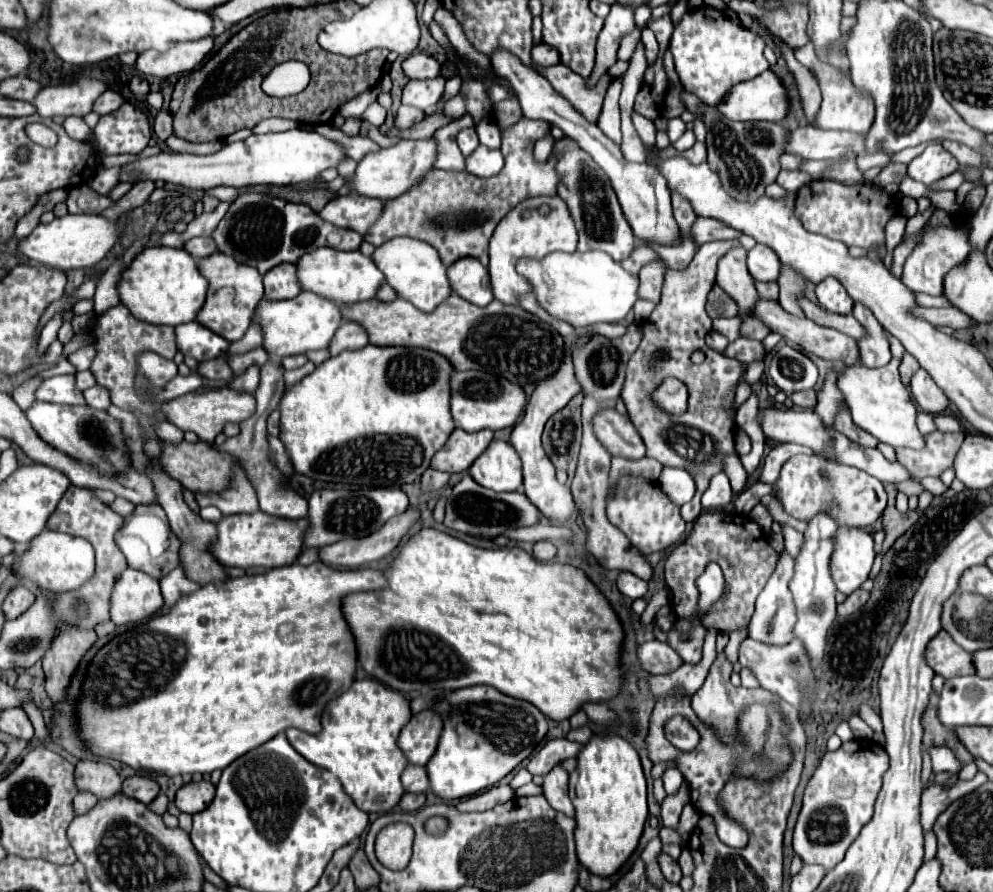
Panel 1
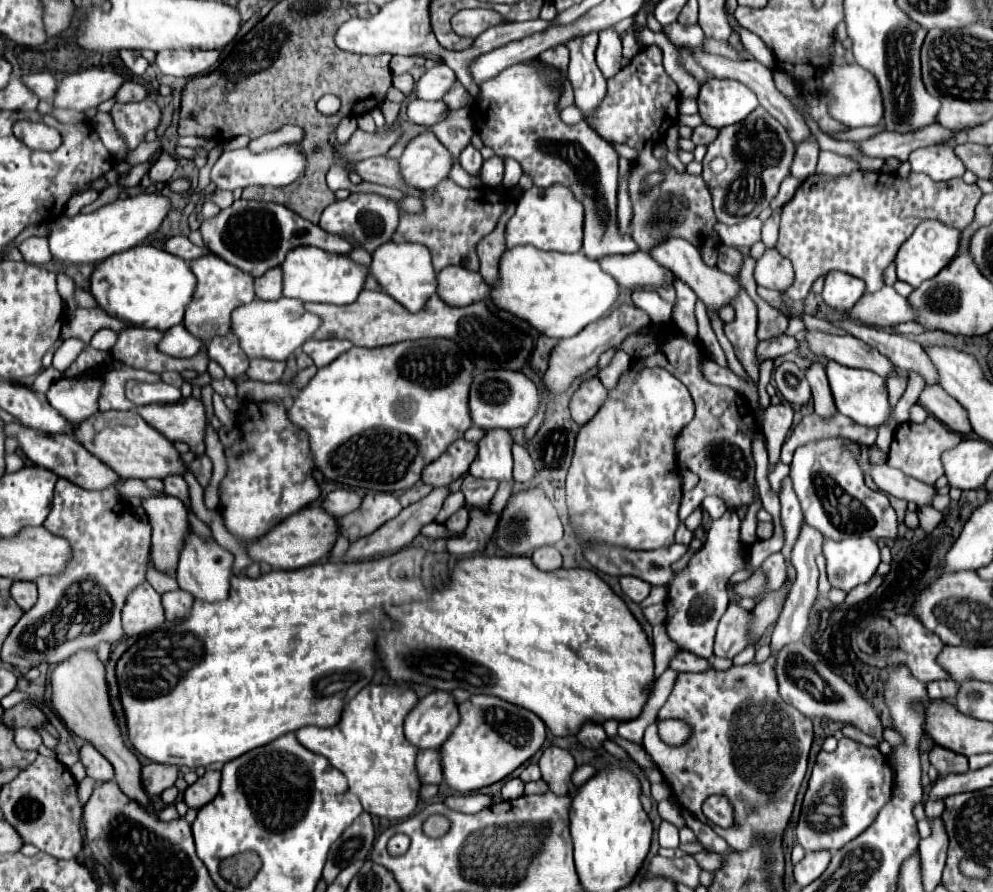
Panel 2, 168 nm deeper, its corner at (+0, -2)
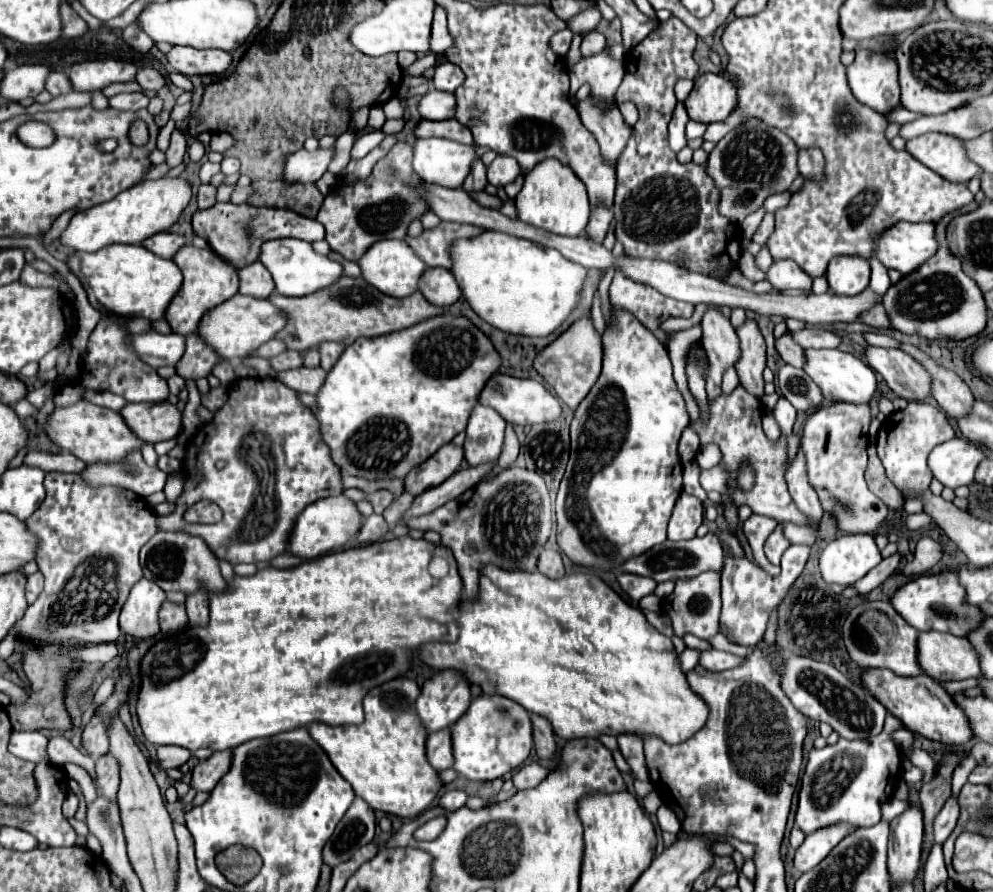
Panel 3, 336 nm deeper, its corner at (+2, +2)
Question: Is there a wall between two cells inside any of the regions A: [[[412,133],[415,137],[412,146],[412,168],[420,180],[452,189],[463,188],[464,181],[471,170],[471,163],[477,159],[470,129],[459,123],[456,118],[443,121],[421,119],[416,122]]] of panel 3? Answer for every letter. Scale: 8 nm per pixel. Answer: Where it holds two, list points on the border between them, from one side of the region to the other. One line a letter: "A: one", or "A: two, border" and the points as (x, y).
A: two, border (415, 138), (441, 137), (462, 144), (472, 145)

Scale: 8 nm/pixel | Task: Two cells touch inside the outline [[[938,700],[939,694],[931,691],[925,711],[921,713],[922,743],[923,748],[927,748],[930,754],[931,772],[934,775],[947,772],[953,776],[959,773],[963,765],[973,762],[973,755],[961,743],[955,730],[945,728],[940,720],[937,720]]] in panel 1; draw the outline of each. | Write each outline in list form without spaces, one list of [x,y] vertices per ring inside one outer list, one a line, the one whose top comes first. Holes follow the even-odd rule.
[[[931,691],[925,711],[921,713],[921,724],[923,727],[923,748],[933,746],[948,746],[959,761],[966,765],[973,762],[973,755],[968,752],[966,746],[961,743],[960,738],[956,736],[955,730],[945,728],[941,725],[940,720],[937,720],[937,701],[939,694]]]
[[[948,746],[927,747],[930,759],[932,761],[931,772],[934,775],[947,772],[949,775],[957,775],[963,768],[963,762],[951,751]]]

